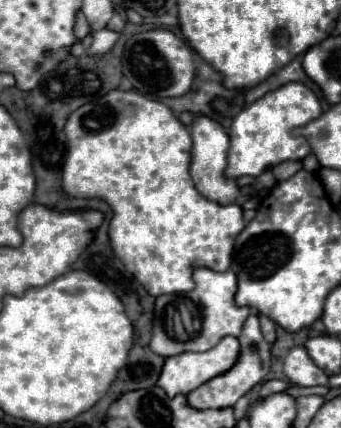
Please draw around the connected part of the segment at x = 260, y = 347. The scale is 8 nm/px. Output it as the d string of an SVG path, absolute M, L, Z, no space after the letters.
M255 311L247 317L247 321L243 325L243 331L239 335L239 343L241 343L241 353L239 353L239 359L237 359L235 367L229 369L225 375L219 375L215 379L207 381L205 385L197 387L195 391L191 391L187 395L191 407L195 407L195 409L223 409L223 407L233 407L235 401L241 395L245 395L249 389L253 389L255 385L259 385L265 379L265 375L269 373L269 367L271 367L271 351L269 351L269 343L261 335L259 317L257 317Z

